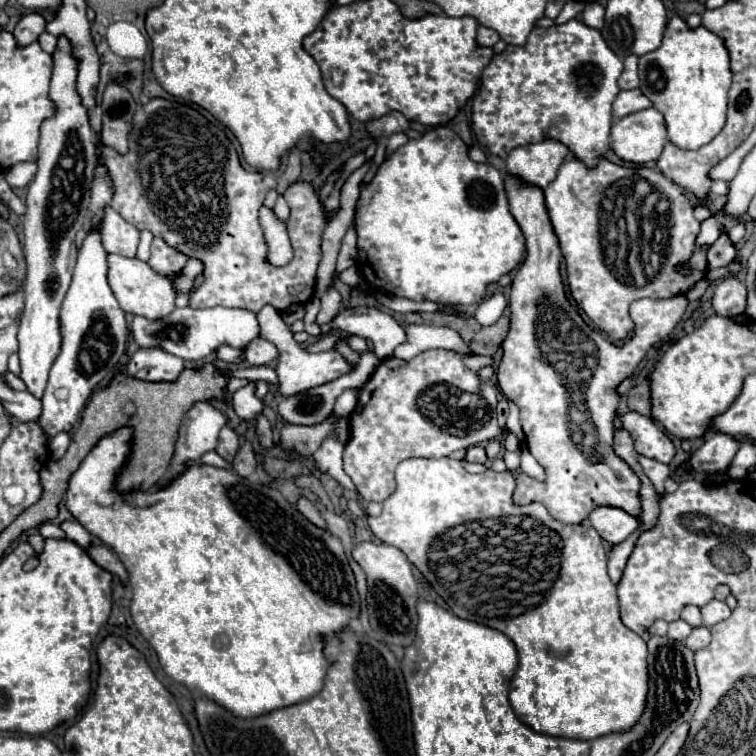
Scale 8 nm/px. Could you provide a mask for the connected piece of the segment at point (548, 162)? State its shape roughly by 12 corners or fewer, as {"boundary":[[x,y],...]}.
{"boundary":[[545,138],[511,150],[507,172],[547,188],[569,148]]}

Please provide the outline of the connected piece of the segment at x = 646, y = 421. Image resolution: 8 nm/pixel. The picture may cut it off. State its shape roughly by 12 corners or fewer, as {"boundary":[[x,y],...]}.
{"boundary":[[637,412],[623,414],[623,426],[635,450],[669,464],[671,438],[655,420]]}

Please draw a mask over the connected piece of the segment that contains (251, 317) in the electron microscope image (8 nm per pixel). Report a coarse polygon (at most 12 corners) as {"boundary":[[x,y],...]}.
{"boundary":[[175,308],[161,320],[135,316],[139,348],[201,362],[223,344],[259,336],[253,312]]}

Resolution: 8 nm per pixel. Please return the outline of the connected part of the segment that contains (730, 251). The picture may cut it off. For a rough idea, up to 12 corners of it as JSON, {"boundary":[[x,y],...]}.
{"boundary":[[727,232],[709,248],[711,268],[727,266],[735,260],[737,248]]}

